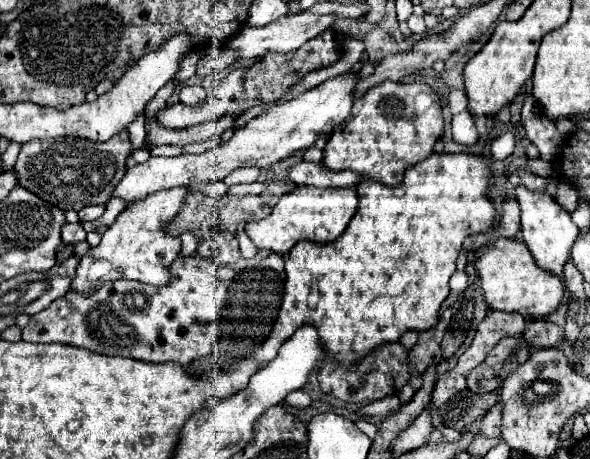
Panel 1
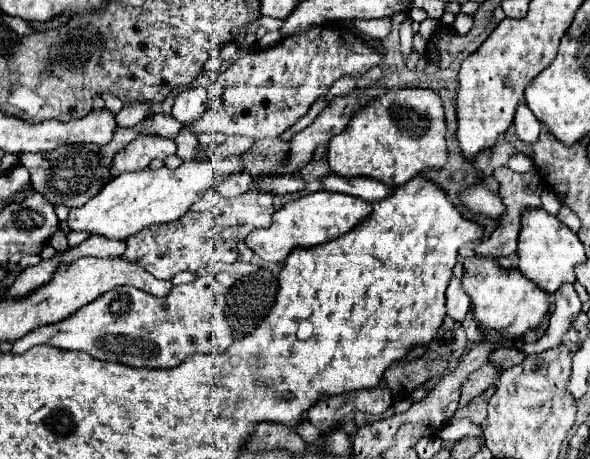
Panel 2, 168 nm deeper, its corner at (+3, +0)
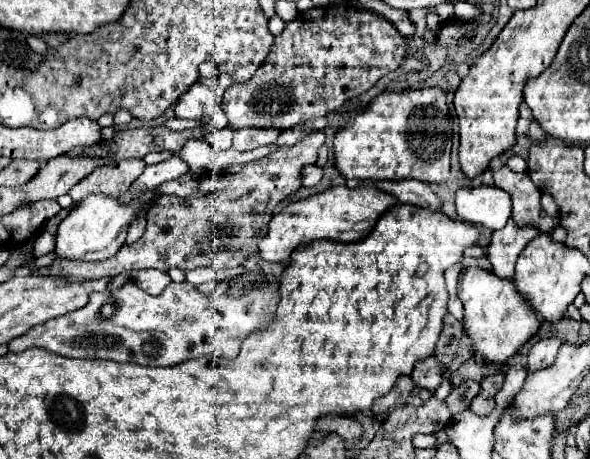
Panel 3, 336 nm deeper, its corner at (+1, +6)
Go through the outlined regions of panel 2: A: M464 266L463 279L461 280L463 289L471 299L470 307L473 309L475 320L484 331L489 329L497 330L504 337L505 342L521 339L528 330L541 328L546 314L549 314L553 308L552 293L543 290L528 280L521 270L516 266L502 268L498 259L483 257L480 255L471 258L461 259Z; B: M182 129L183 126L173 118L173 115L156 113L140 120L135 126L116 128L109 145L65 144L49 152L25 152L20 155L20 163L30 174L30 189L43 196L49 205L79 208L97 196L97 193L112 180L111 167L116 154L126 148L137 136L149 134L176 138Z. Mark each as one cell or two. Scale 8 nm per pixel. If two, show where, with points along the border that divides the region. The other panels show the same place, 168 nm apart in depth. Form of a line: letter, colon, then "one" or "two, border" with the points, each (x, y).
A: one
B: one

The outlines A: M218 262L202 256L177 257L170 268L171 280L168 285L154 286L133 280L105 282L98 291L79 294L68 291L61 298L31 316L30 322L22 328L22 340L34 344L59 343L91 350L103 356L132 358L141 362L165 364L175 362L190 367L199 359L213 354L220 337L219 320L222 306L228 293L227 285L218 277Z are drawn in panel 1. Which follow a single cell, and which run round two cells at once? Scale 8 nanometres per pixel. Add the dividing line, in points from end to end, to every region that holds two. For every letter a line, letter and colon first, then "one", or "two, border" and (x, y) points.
A: one

